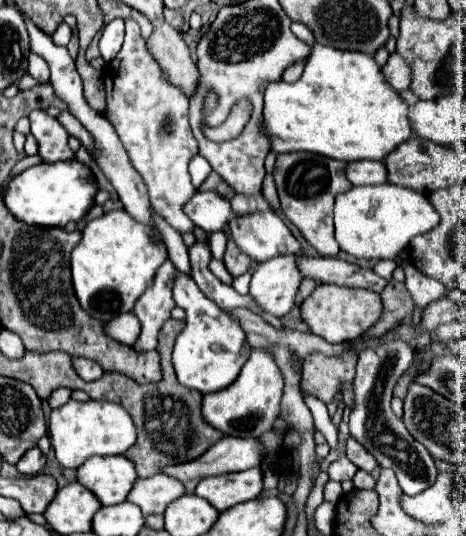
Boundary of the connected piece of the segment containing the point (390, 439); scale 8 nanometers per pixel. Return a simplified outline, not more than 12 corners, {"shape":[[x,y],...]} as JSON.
{"shape":[[400,340],[358,356],[350,436],[400,488],[436,482],[428,450],[390,408],[412,348]]}

